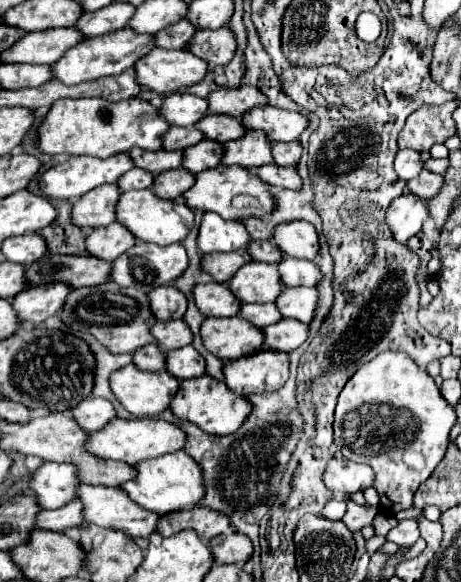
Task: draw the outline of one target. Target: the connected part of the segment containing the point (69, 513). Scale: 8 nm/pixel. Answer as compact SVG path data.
M72 500L56 510L40 510L36 514L34 526L52 532L62 532L64 528L76 528L80 522L82 522L82 504L78 504L78 500Z

